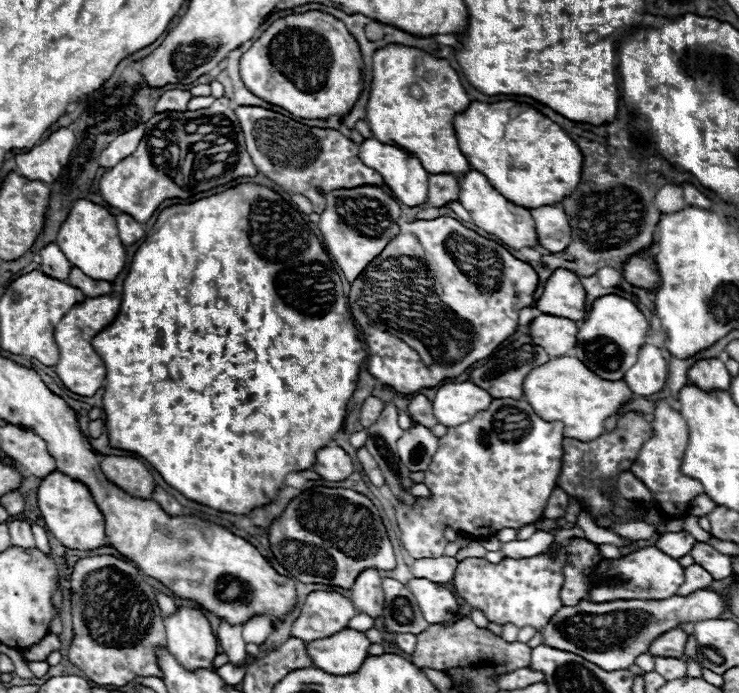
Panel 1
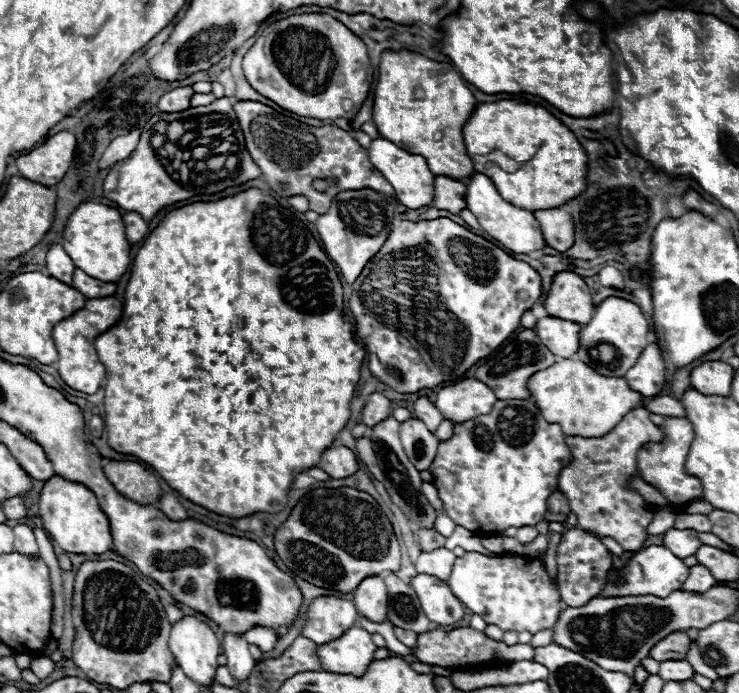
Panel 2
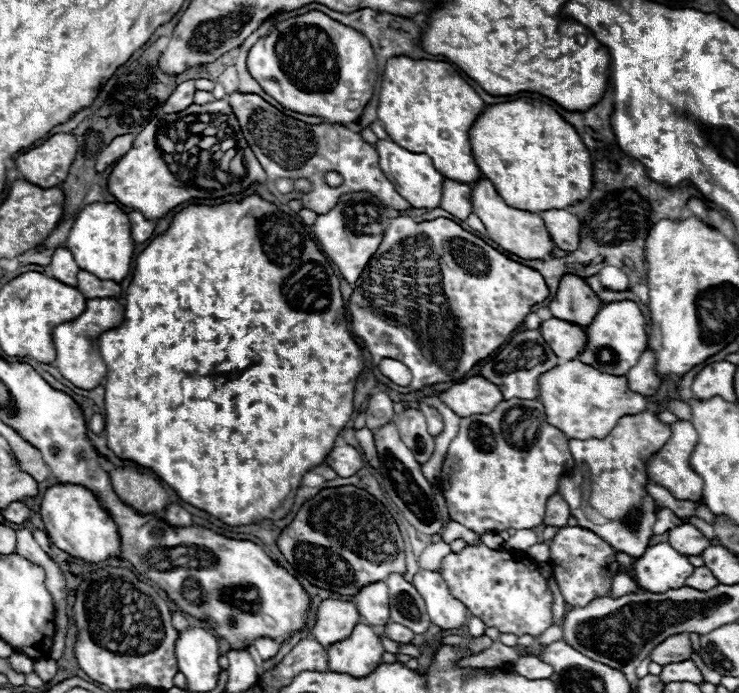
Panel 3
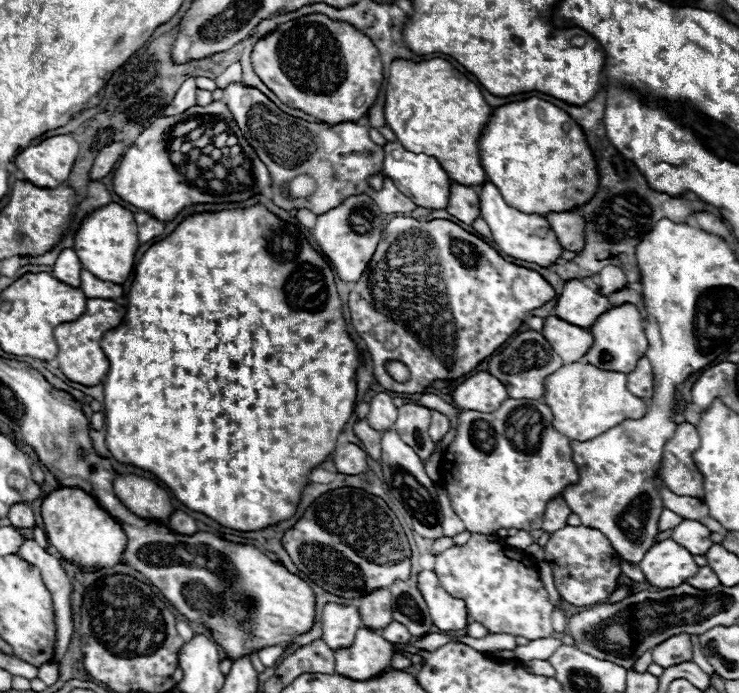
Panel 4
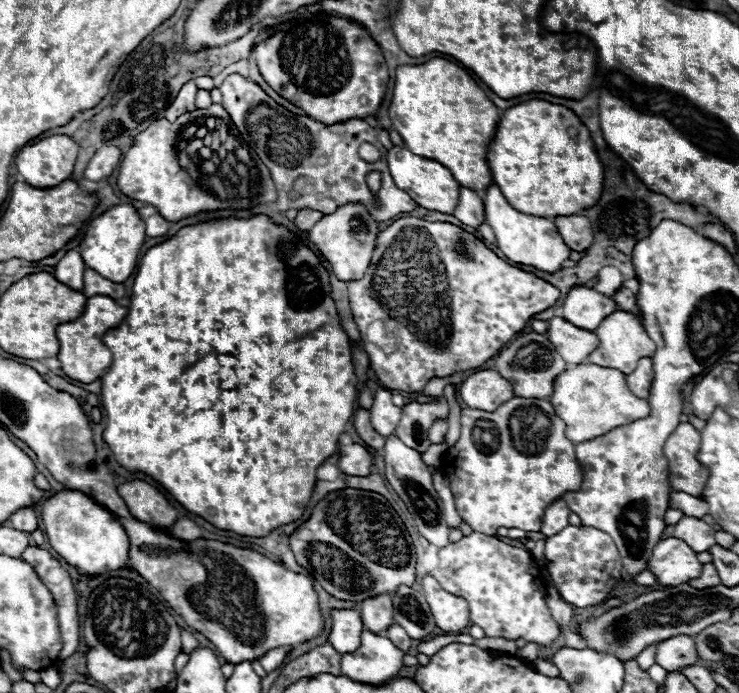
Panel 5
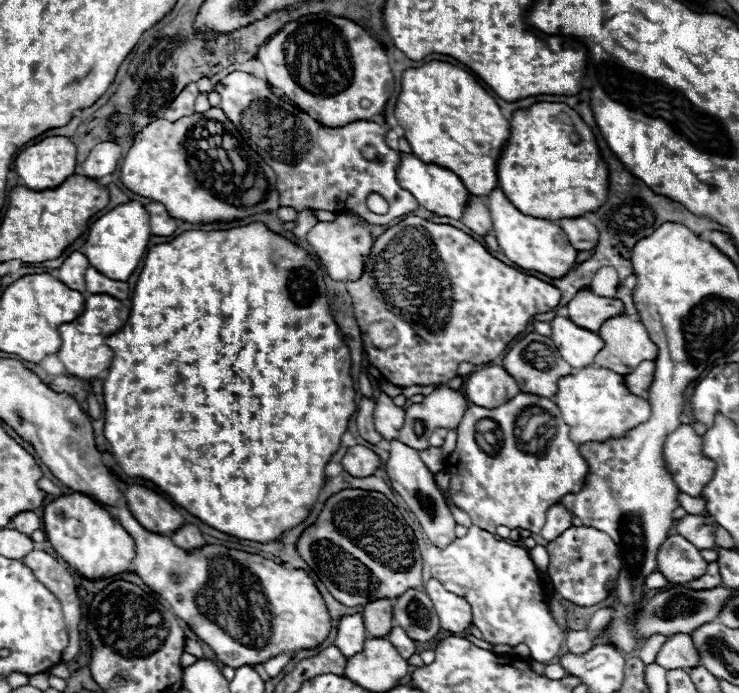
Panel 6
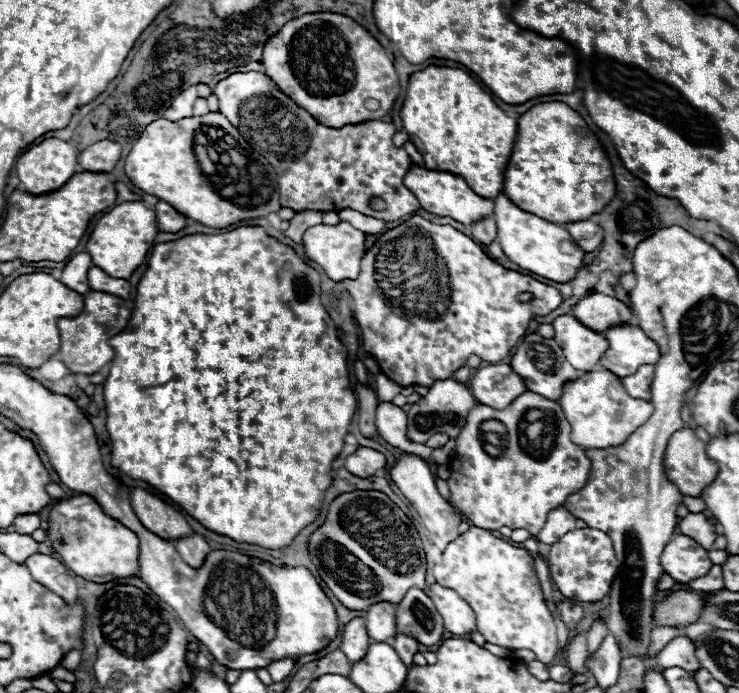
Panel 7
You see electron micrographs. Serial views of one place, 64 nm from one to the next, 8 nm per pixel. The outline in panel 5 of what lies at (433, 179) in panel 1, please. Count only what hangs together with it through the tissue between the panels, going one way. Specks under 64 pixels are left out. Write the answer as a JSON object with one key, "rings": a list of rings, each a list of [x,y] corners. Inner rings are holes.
{"rings":[[[460,186],[460,194],[458,194],[458,204],[454,208],[454,216],[464,222],[466,226],[478,228],[480,222],[484,222],[484,204],[482,198],[470,190]]]}

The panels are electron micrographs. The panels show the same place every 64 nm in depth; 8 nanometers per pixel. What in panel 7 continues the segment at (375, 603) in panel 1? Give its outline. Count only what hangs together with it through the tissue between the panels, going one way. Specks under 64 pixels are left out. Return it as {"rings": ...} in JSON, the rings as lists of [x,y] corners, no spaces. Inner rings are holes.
{"rings":[[[388,602],[372,604],[372,608],[366,610],[366,630],[368,636],[376,642],[384,640],[390,642],[396,636],[396,606]]]}

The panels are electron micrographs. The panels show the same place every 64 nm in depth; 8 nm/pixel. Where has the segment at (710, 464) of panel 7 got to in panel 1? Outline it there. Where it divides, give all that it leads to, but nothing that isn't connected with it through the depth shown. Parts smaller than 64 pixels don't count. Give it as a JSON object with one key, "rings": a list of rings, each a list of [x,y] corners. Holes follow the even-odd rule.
{"rings":[[[658,398],[656,408],[652,412],[652,436],[642,444],[638,458],[634,460],[630,472],[652,492],[652,498],[658,502],[662,514],[672,518],[684,518],[690,510],[690,502],[704,492],[702,484],[690,476],[680,472],[680,464],[684,458],[684,450],[688,444],[688,424],[678,410],[668,404],[668,398]]]}

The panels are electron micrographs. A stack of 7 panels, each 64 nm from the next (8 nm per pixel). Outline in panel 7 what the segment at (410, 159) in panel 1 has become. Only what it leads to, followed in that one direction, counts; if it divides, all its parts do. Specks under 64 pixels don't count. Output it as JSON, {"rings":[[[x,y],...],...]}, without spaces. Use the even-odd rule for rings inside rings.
{"rings":[[[414,162],[410,164],[410,168],[404,176],[404,186],[418,198],[418,202],[424,210],[438,214],[438,216],[450,216],[456,222],[466,224],[466,226],[480,216],[492,214],[492,208],[494,208],[492,200],[474,194],[472,188],[460,176],[454,176],[454,174],[442,172],[442,170],[428,170],[428,168],[422,168]]]}

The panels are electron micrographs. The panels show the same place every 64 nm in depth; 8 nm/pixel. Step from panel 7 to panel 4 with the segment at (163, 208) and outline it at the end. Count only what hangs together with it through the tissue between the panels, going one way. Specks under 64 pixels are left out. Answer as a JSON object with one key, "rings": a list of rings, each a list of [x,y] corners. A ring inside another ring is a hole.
{"rings":[[[136,212],[134,220],[136,220],[136,226],[138,226],[138,242],[148,242],[154,236],[162,234],[162,230],[164,230],[164,222],[152,218],[146,212]]]}

